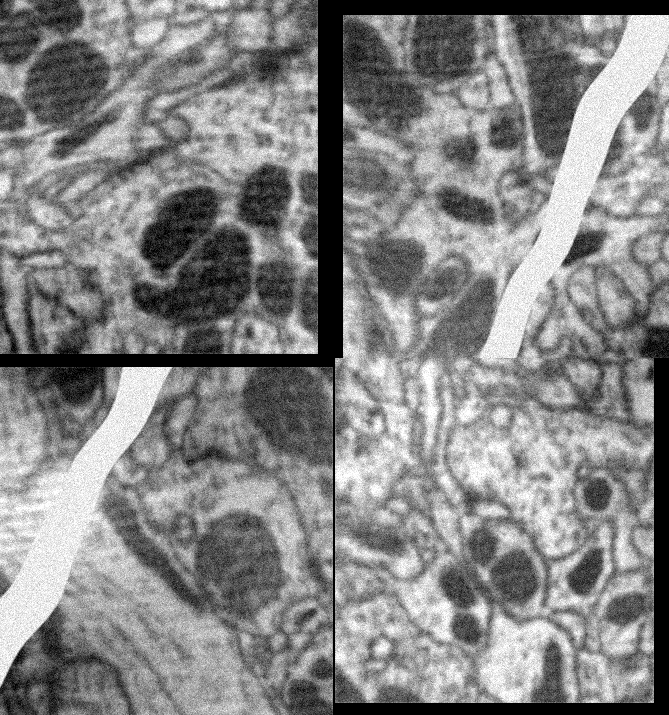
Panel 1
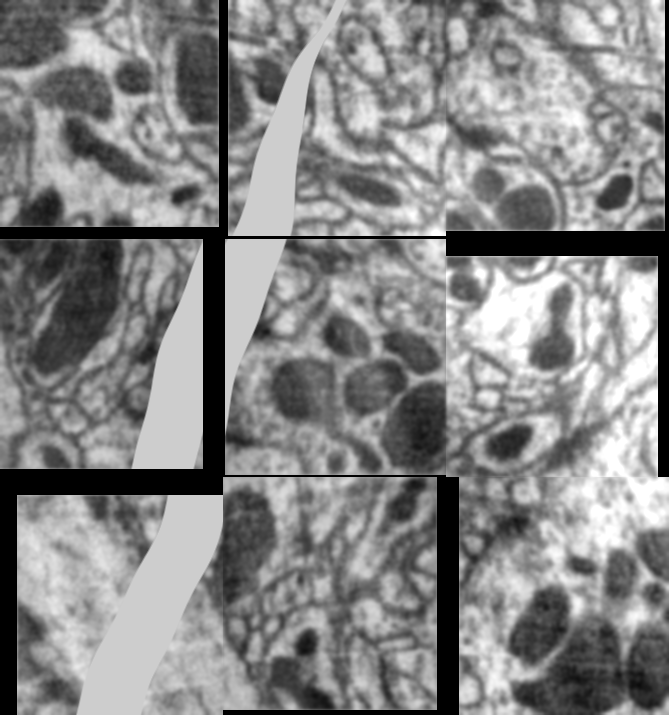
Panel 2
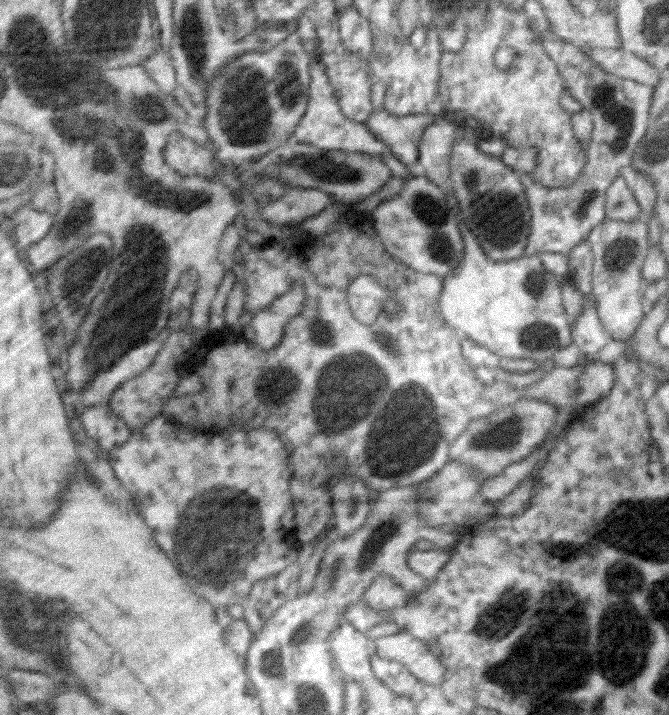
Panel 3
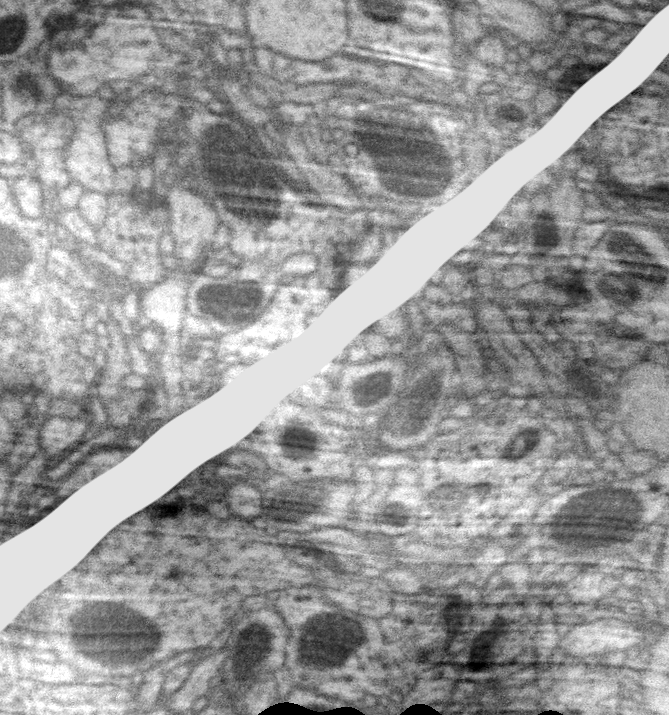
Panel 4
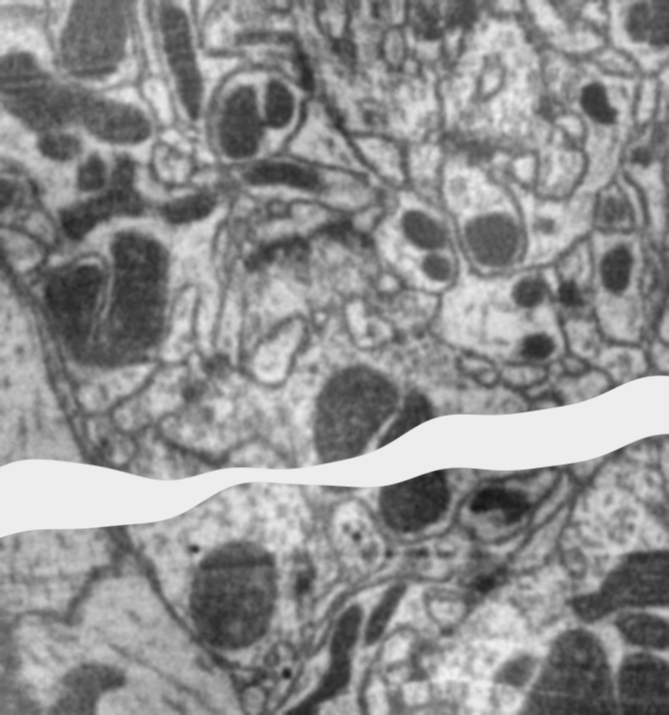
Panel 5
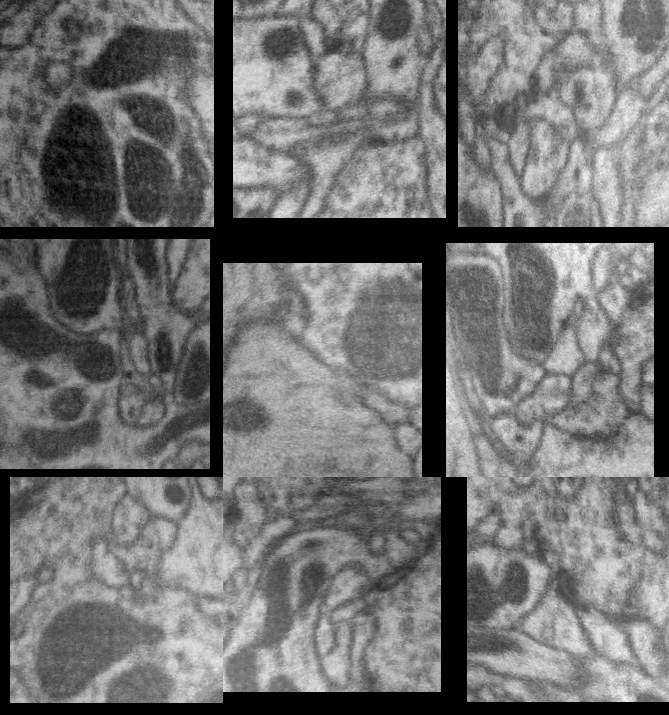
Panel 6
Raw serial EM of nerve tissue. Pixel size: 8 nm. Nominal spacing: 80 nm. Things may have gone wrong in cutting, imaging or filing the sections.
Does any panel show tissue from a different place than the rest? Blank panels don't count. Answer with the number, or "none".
4

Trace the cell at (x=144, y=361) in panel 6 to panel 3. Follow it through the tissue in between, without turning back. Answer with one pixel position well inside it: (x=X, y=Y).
(x=160, y=67)

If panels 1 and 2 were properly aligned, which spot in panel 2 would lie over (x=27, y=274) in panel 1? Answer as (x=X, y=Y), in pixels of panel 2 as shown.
(x=380, y=658)

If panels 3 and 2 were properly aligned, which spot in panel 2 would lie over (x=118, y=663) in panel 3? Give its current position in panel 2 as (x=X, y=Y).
(x=164, y=703)

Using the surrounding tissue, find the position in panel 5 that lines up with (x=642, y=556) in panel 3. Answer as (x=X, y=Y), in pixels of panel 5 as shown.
(x=659, y=609)

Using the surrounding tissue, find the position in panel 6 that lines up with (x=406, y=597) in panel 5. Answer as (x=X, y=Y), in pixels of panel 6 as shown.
(x=352, y=539)

